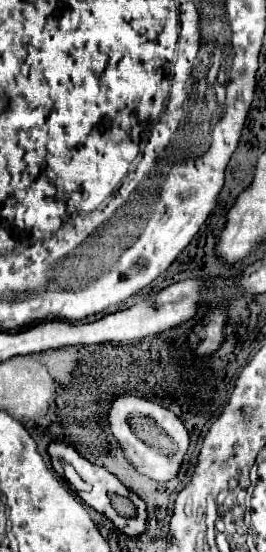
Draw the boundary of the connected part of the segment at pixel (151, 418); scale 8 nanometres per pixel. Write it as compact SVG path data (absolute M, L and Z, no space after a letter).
M126 394L114 400L112 408L108 410L108 422L112 428L114 438L122 446L128 462L144 476L156 480L156 482L168 482L178 476L182 468L184 454L190 444L190 436L186 426L180 422L180 418L146 398L138 398L134 394Z

